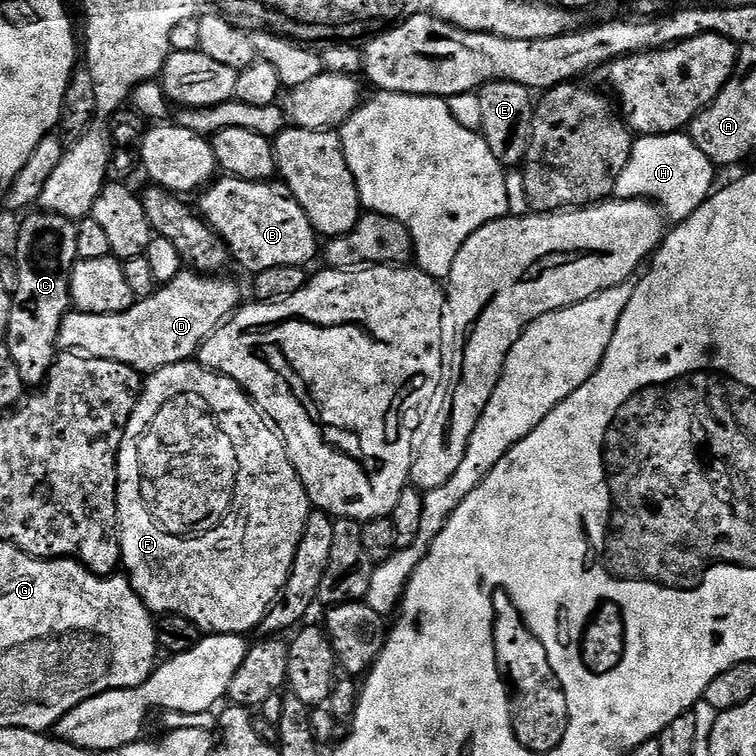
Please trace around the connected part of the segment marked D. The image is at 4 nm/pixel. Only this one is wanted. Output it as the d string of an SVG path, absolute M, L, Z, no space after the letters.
M181 270L178 278L174 278L174 282L157 287L156 293L145 300L137 300L136 303L131 304L124 312L109 312L107 316L99 316L98 314L86 314L85 312L73 311L70 316L70 328L72 324L72 344L70 344L71 351L82 356L93 356L99 360L117 360L126 366L130 366L141 374L151 374L165 368L171 364L182 364L191 361L193 357L199 353L200 347L206 342L206 338L210 338L210 334L214 334L220 329L220 325L241 307L242 299L240 300L240 288L232 280L223 280L223 275L217 274L215 276L206 276L199 272L191 270Z

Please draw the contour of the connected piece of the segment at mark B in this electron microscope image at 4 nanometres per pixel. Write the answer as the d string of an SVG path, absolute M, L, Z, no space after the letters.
M224 176L208 184L198 197L200 197L200 204L198 203L200 215L226 242L231 259L235 263L237 260L248 271L248 274L270 270L270 266L304 268L315 256L317 259L318 233L313 228L310 218L306 218L306 210L302 210L302 206L296 201L287 184L262 180L240 180L236 176Z

